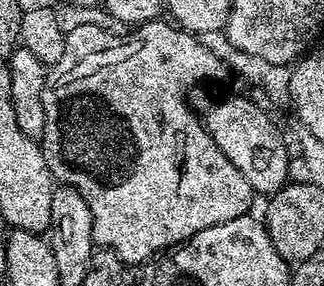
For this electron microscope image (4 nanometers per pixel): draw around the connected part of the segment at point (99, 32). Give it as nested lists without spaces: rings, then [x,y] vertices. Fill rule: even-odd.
[[[165,19],[148,21],[146,25],[136,26],[126,37],[116,37],[113,33],[108,33],[105,29],[100,29],[97,25],[84,25],[78,23],[66,32],[65,54],[63,59],[59,59],[57,65],[52,66],[46,72],[45,86],[41,92],[41,102],[43,103],[43,135],[39,138],[43,159],[46,160],[47,167],[54,182],[70,185],[83,199],[87,199],[87,207],[91,207],[91,219],[93,220],[93,240],[98,246],[113,249],[119,255],[119,259],[126,266],[137,265],[140,261],[148,262],[156,258],[162,251],[168,251],[181,242],[191,239],[199,231],[207,227],[215,227],[219,223],[227,223],[236,217],[246,216],[255,200],[253,189],[247,183],[247,179],[223,155],[211,139],[211,135],[206,131],[202,118],[197,117],[189,110],[189,105],[185,102],[185,92],[192,85],[197,85],[200,81],[209,81],[212,77],[221,77],[227,70],[224,60],[221,61],[204,45],[200,36],[186,33],[184,29]]]

